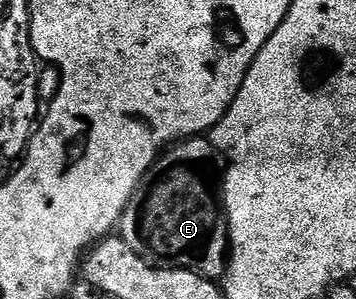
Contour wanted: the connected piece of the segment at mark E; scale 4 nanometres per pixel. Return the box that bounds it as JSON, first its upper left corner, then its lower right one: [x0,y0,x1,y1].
[119,135,229,279]

